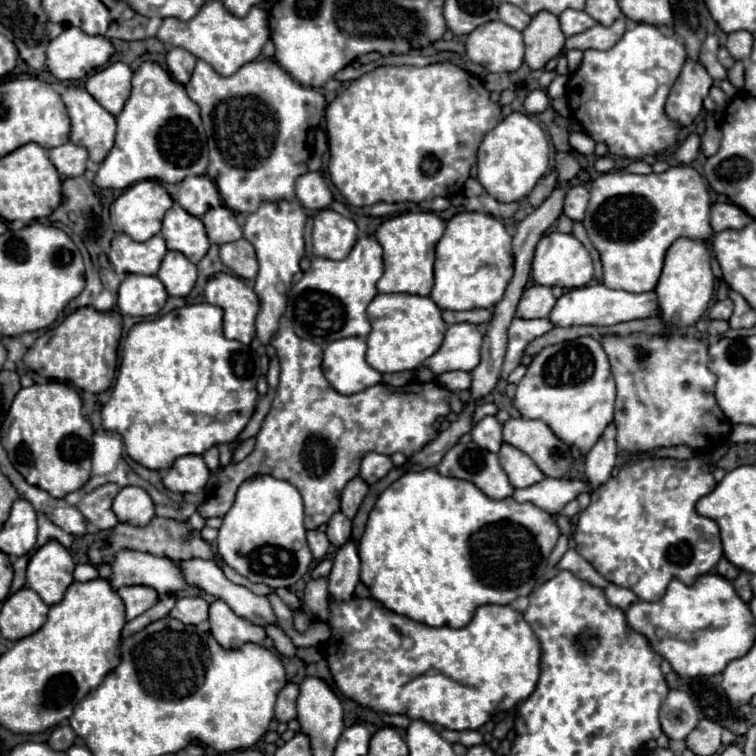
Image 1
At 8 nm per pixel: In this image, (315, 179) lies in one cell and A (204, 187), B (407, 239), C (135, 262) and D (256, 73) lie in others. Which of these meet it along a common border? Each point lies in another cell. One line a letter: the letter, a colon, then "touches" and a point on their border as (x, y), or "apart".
A: apart
B: apart
C: apart
D: touches (295, 182)

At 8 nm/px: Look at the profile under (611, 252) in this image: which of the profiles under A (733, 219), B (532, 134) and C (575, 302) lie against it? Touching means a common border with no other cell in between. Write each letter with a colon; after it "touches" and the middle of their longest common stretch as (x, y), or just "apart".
A: touches (709, 217)
B: apart
C: touches (626, 289)

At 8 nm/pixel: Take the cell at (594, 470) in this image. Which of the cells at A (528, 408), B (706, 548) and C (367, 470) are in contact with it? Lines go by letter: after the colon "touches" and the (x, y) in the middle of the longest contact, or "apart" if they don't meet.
A: touches (599, 438)
B: touches (605, 482)
C: apart

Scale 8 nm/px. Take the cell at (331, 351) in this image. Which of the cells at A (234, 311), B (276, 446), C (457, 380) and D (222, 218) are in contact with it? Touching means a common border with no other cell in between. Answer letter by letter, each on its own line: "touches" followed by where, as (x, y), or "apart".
A: apart
B: touches (333, 386)
C: apart
D: apart

